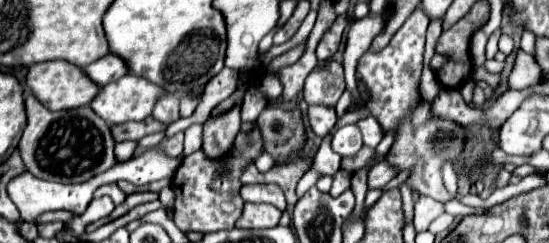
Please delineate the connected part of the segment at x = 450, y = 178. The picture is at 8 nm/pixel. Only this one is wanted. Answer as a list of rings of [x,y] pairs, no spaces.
[[[446,163],[446,165],[442,167],[442,173],[444,173],[444,185],[446,185],[446,189],[448,189],[452,195],[456,195],[458,177],[456,177],[456,171],[454,171],[452,163]]]

